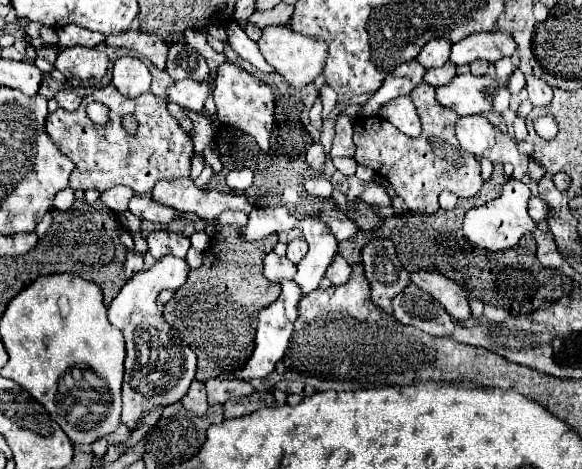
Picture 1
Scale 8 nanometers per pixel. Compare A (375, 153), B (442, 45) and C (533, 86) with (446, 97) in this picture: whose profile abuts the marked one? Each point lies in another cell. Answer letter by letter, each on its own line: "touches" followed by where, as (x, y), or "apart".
A: touches (443, 105)
B: apart
C: apart

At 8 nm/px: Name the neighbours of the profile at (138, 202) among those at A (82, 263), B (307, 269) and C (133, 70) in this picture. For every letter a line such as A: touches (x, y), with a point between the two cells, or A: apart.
A: apart
B: apart
C: apart

